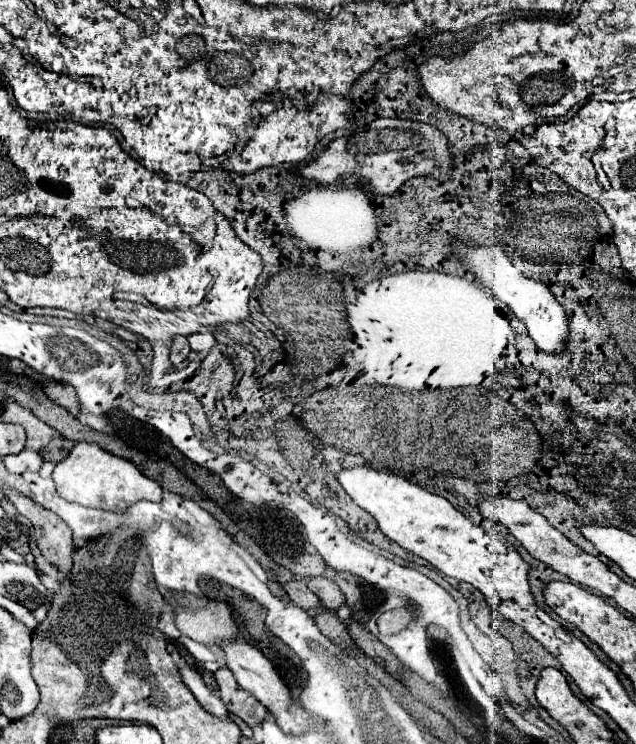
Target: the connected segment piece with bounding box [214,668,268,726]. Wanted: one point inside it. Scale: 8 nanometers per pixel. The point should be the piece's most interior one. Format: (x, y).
(244, 705)

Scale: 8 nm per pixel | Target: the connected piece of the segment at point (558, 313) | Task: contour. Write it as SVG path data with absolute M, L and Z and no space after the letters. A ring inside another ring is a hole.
M452 242L452 248L454 248L458 260L464 262L474 274L478 274L478 278L494 292L494 296L498 300L504 300L504 304L508 304L512 308L512 312L518 318L522 318L522 322L528 328L530 338L542 352L558 354L558 356L564 354L564 350L568 346L568 334L570 334L568 318L566 318L562 304L556 300L556 296L550 292L550 288L544 282L526 278L522 272L518 272L514 268L510 258L496 246L466 248L462 242Z

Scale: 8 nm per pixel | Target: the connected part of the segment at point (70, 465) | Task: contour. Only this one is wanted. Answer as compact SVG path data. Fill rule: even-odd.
M78 442L64 458L64 462L56 464L52 478L58 494L68 502L108 512L126 512L126 508L138 500L158 502L162 498L162 488L158 486L158 482L146 478L132 462L102 450L98 444L88 442Z

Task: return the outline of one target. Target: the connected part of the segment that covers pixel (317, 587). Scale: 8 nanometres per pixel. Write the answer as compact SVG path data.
M312 578L312 580L306 580L306 584L320 598L324 608L336 612L340 606L346 604L346 598L344 598L342 590L336 586L336 582L332 582L328 578Z

